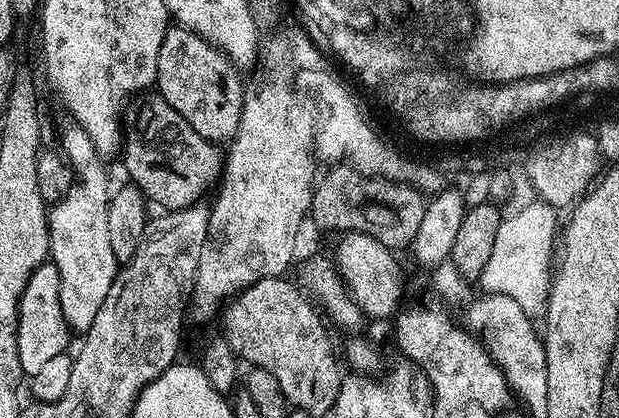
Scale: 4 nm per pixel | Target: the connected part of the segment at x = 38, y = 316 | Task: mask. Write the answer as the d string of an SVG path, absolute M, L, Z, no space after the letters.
M51 262L42 264L28 278L28 286L24 286L24 294L18 300L18 349L20 366L27 377L36 375L56 354L66 352L66 343L72 337L61 312L60 282L56 266Z

